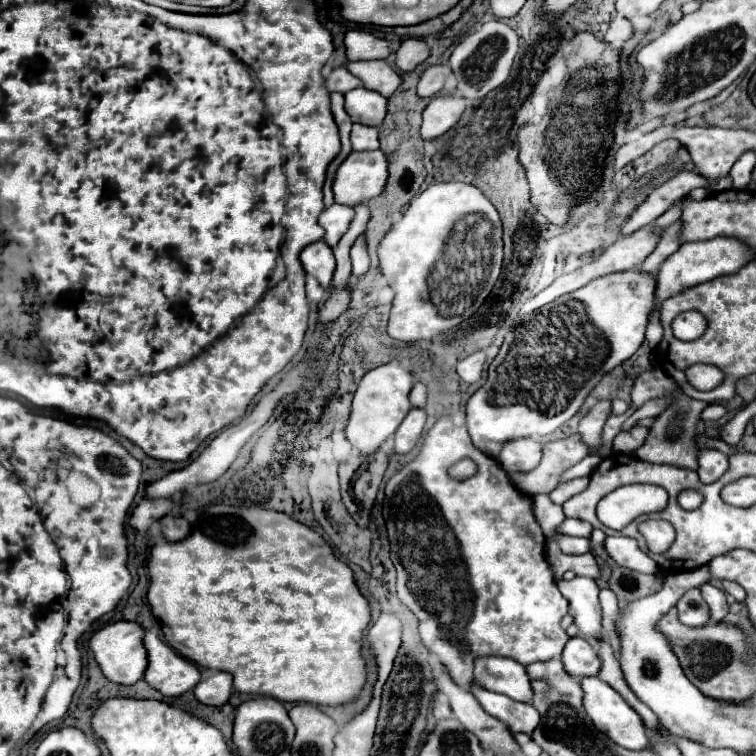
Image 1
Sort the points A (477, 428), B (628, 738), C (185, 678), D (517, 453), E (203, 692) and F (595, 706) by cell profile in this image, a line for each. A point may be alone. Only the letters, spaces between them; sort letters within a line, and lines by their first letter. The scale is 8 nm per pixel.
A
B F
C
D
E

